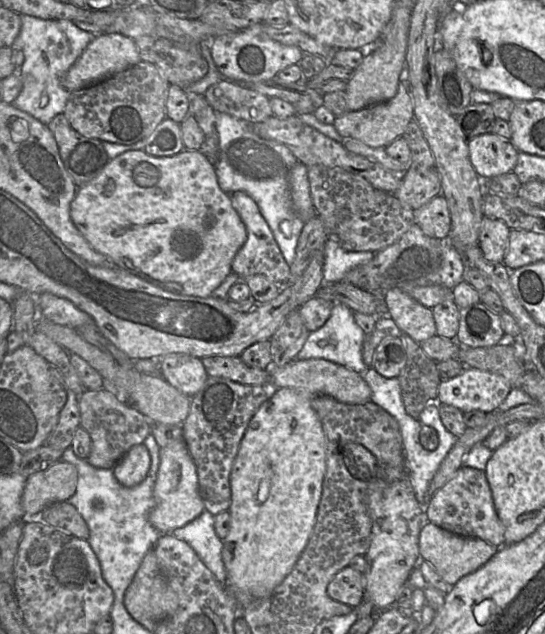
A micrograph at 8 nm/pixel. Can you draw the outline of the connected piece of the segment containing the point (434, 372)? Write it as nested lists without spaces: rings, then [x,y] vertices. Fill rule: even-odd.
[[[403,333],[407,362],[398,376],[401,396],[406,412],[414,418],[430,402],[437,402],[438,388],[441,382],[436,362],[429,358],[420,343]]]

